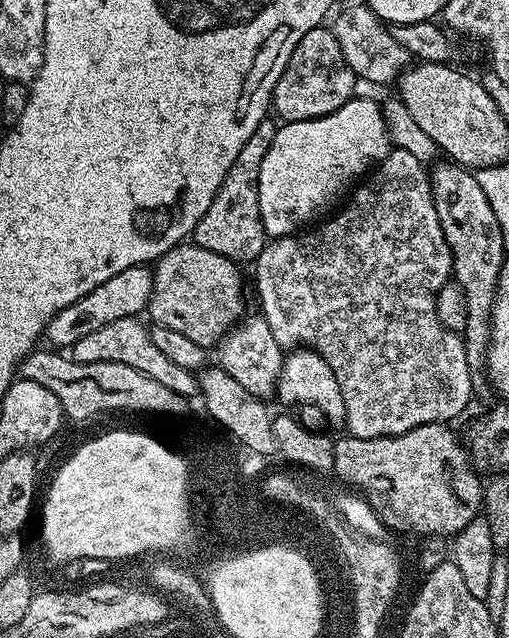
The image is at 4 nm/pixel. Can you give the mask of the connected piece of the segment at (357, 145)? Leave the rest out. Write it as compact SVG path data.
M361 95L353 96L342 107L323 117L279 124L276 139L272 139L272 147L268 147L268 155L264 155L264 163L260 163L258 180L260 219L264 223L267 238L289 237L303 227L317 222L327 212L325 209L329 205L337 206L338 196L346 188L349 190L359 179L365 178L372 167L386 158L391 148L390 132L382 114L381 104L377 100L369 101Z

